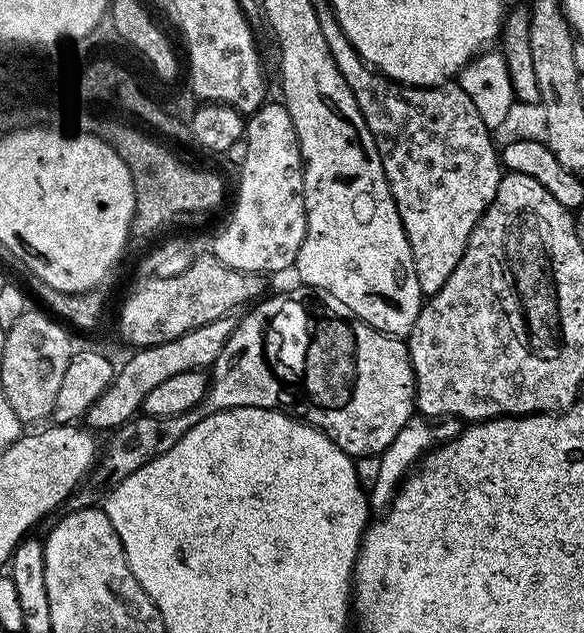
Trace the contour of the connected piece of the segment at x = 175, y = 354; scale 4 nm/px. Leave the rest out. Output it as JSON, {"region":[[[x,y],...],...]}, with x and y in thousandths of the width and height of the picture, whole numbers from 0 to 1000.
{"region":[[[399,499],[378,501],[349,517],[336,517],[315,529],[272,545],[252,545],[238,550],[211,577],[200,578],[195,603],[158,637],[147,651],[146,670],[156,679],[185,678],[197,681],[245,645],[248,630],[281,599],[295,599],[295,592],[308,592],[308,586],[353,586],[365,578],[366,569],[377,561],[384,542],[397,529],[404,507]]]}

